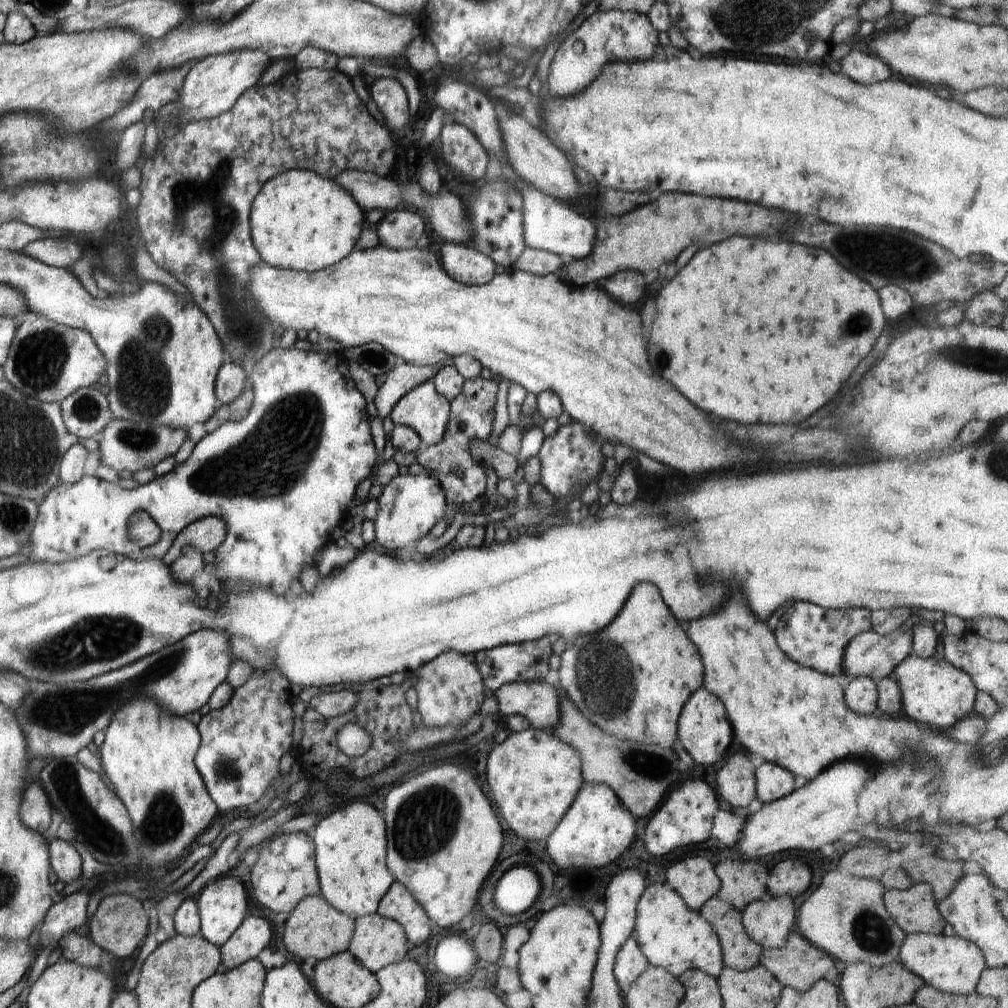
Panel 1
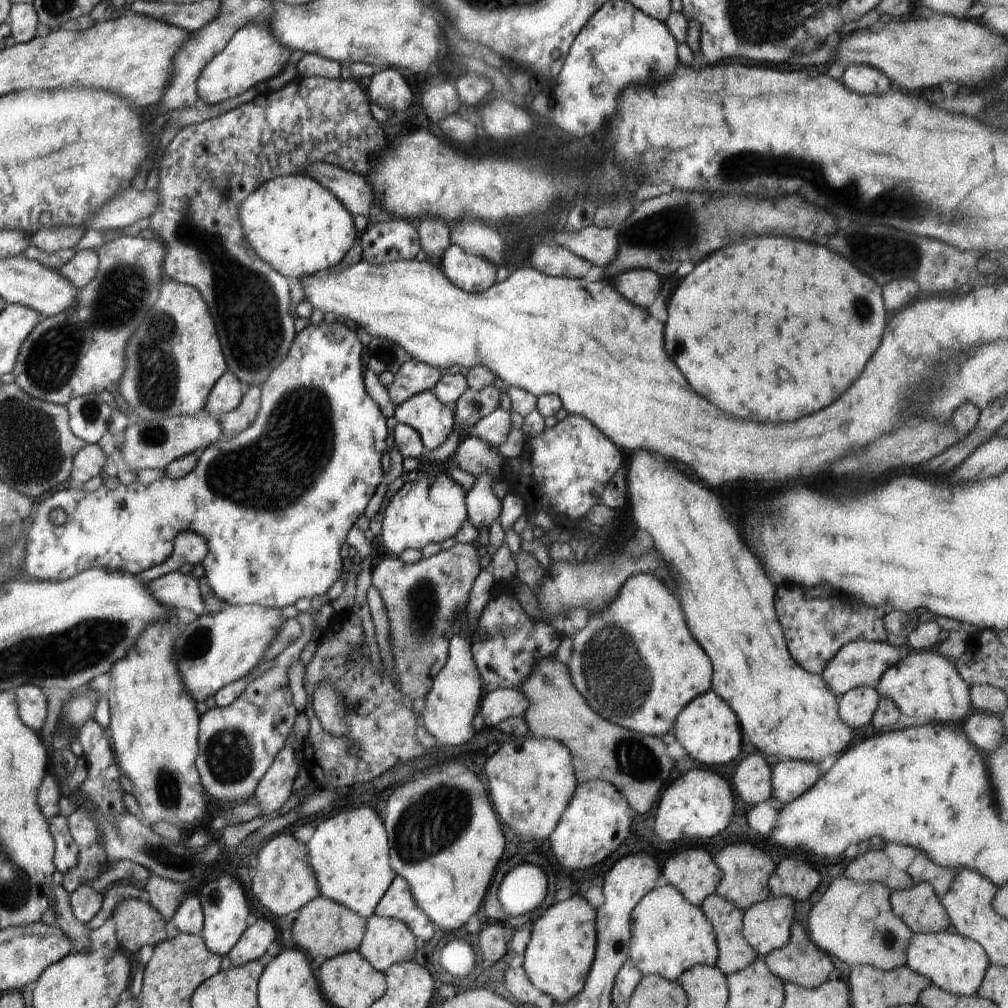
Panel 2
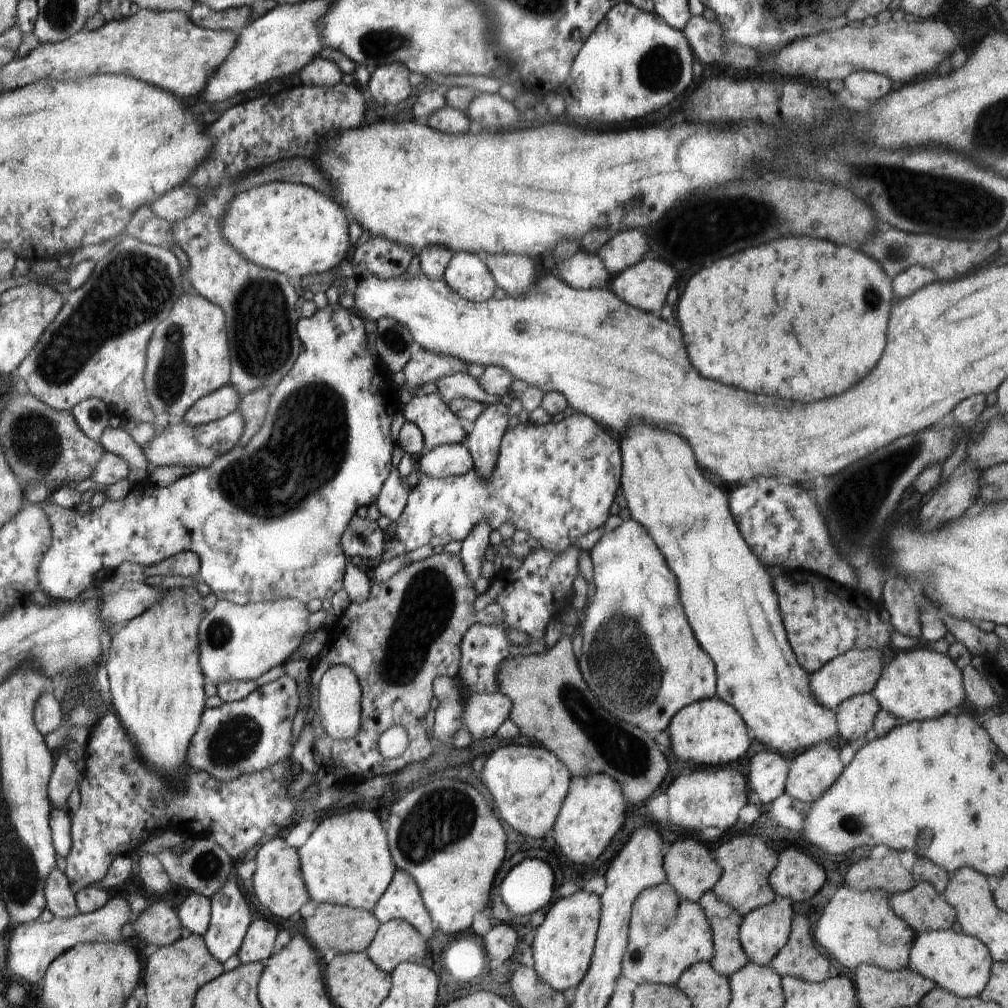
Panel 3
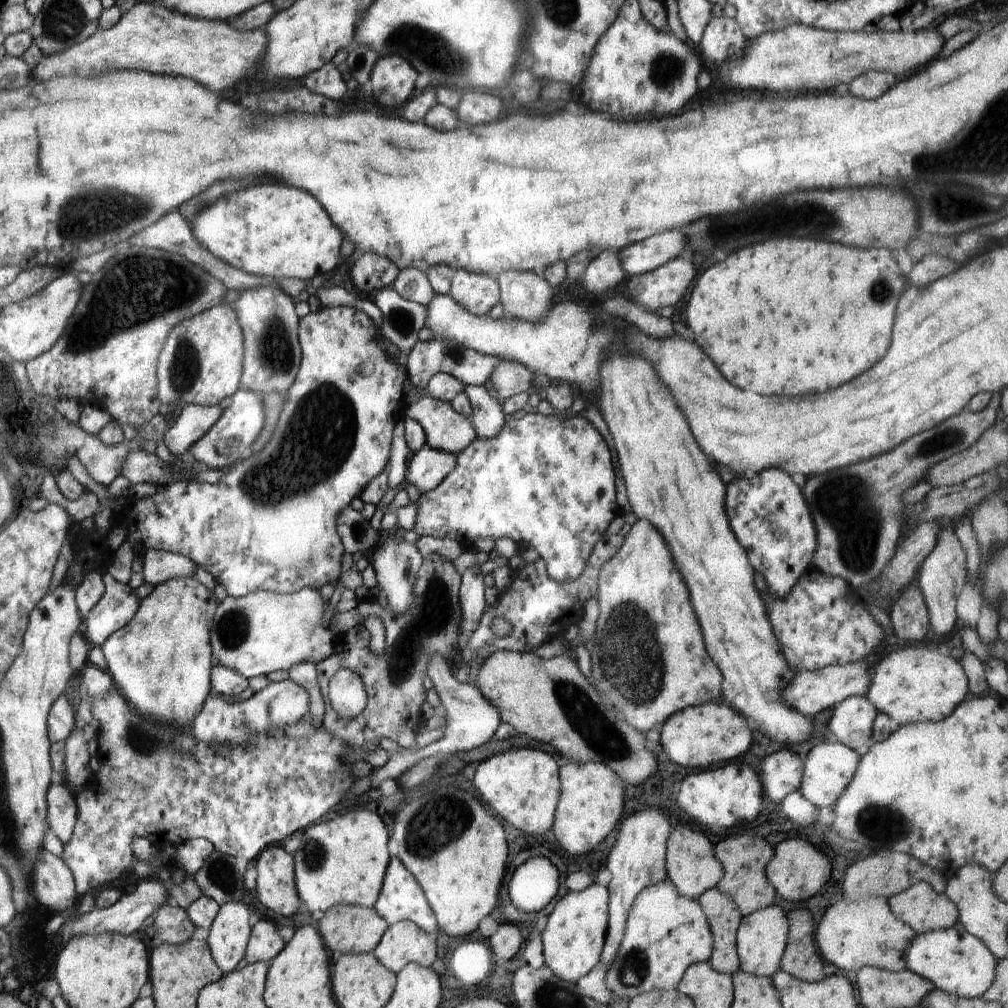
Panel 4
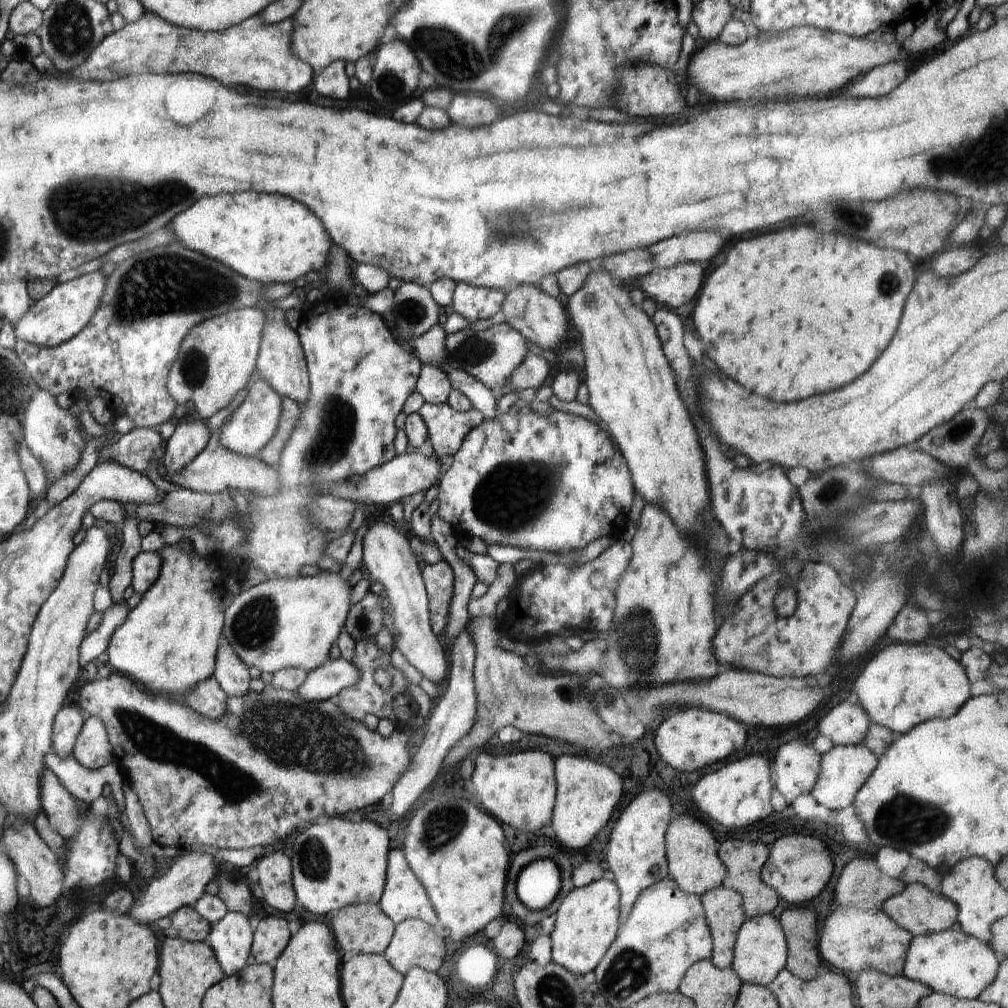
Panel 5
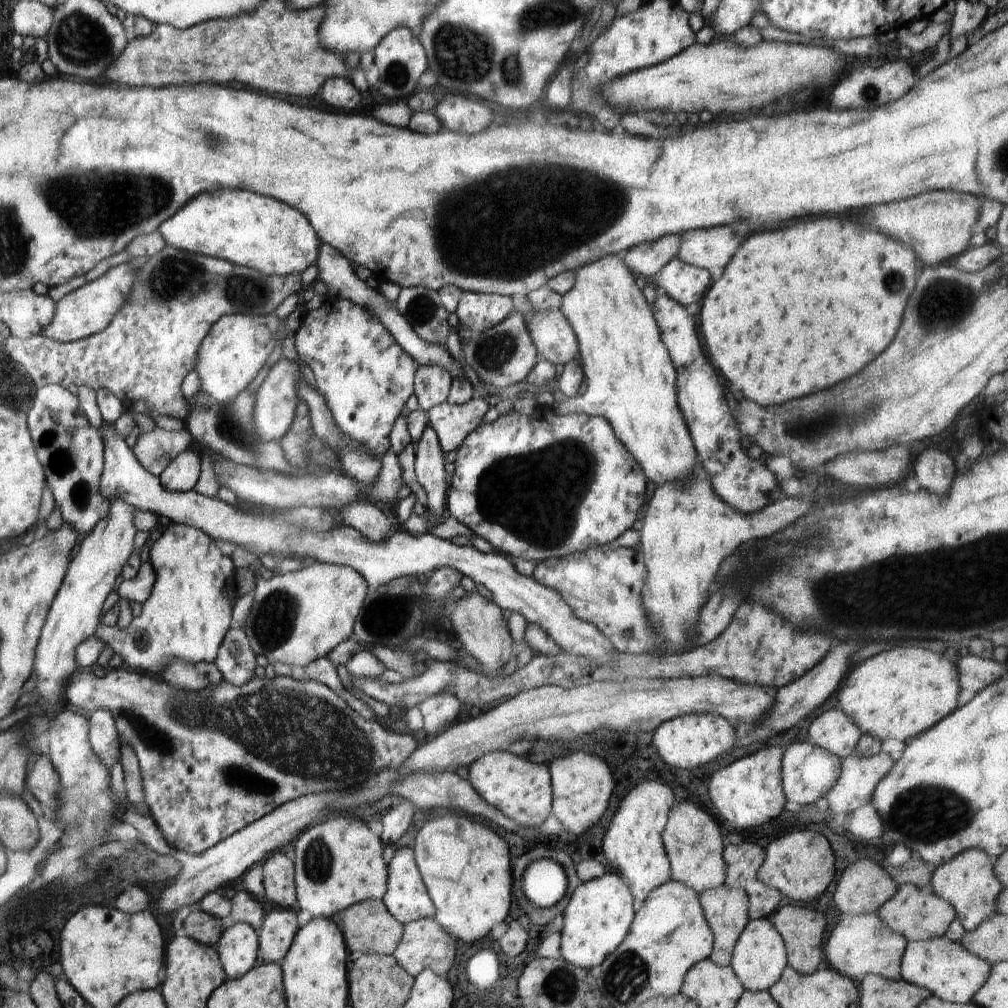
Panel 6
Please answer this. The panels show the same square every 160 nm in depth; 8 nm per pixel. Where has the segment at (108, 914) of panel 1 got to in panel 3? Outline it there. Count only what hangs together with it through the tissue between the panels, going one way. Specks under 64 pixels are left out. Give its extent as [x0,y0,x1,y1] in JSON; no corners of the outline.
[132,901,183,947]

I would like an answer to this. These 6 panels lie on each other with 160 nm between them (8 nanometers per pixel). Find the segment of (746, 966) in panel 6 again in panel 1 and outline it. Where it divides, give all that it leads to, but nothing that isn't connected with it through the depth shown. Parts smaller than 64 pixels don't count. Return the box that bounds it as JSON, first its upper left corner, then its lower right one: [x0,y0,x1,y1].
[741,896,796,949]

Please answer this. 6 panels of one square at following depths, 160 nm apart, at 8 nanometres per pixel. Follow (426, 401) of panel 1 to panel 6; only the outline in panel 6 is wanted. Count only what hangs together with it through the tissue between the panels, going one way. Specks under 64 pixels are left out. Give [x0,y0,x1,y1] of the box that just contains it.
[426,397,489,452]

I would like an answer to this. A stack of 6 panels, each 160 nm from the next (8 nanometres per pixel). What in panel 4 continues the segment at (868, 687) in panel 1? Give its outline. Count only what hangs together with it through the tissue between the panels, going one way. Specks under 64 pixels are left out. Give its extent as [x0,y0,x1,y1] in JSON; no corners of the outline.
[828,695,878,750]

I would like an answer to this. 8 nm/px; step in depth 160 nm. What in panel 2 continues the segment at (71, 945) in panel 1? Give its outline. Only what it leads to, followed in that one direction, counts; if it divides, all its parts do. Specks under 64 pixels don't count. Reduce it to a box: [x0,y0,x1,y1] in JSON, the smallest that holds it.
[54,885,91,952]

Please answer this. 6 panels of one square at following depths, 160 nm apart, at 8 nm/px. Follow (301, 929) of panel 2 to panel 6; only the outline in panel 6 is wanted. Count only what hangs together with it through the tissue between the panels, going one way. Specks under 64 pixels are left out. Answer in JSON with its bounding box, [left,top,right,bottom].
[342,900,403,955]

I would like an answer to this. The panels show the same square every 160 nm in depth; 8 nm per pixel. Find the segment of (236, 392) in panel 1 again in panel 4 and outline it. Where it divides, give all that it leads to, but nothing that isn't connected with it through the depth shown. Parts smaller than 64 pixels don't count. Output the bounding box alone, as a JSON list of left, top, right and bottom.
[163,405,222,458]

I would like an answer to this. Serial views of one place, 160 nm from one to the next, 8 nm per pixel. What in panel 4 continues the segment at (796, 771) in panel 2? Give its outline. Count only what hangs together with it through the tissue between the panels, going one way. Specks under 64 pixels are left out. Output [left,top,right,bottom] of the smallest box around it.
[799,741,861,809]

